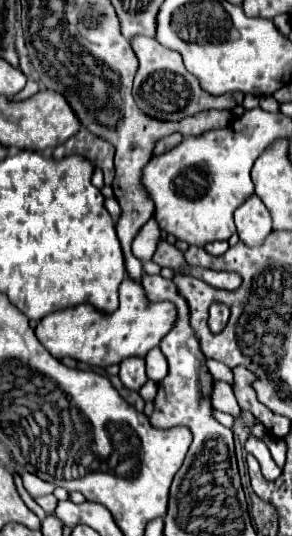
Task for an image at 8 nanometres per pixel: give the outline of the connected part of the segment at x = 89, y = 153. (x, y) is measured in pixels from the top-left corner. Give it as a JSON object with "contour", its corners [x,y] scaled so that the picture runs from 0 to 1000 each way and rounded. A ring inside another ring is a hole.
{"contour":[[[274,239],[267,250],[233,257],[219,269],[205,269],[185,280],[185,295],[219,295],[240,287],[281,287],[308,295],[336,313],[356,321],[356,340],[363,347],[384,347],[390,336],[390,272],[363,265],[356,257],[329,257],[301,239]]]}

